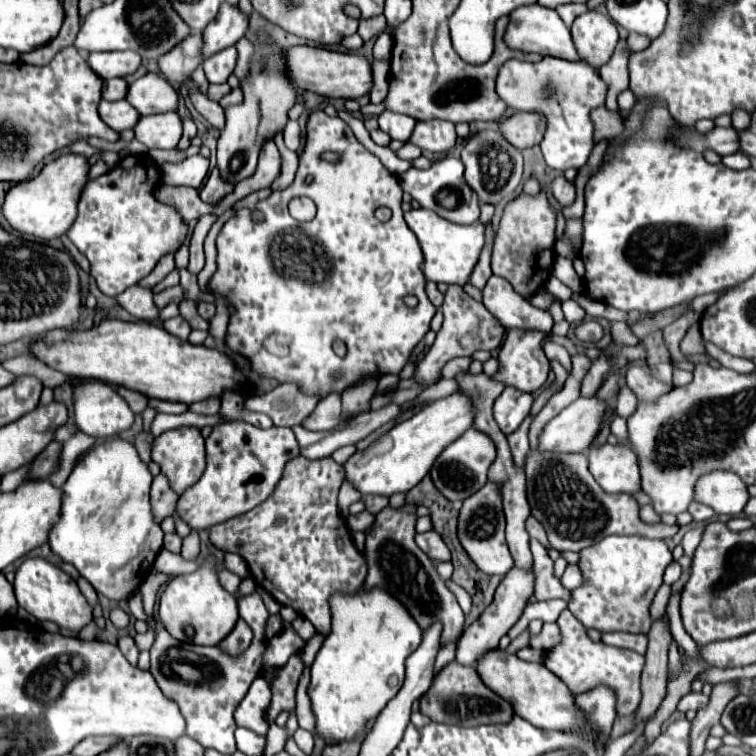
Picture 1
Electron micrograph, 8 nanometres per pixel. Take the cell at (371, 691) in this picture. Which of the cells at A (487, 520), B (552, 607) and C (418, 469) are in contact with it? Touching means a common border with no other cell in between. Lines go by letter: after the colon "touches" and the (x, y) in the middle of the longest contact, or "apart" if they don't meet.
A: apart
B: apart
C: apart

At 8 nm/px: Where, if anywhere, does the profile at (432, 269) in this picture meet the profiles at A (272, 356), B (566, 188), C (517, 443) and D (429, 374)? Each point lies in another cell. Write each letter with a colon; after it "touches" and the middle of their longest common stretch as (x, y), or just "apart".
A: touches (418, 243)
B: apart
C: apart
D: touches (457, 284)

